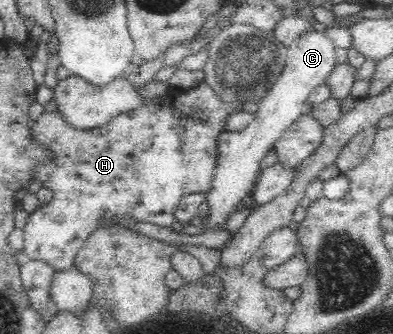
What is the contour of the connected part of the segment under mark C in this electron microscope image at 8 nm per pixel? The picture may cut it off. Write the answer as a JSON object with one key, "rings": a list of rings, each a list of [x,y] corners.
{"rings":[[[314,29],[302,32],[288,47],[286,65],[281,76],[270,86],[266,95],[260,99],[258,109],[250,125],[237,132],[218,133],[218,159],[214,167],[212,185],[204,193],[208,213],[202,220],[202,229],[226,230],[226,222],[236,212],[241,201],[247,201],[249,194],[254,189],[260,170],[260,161],[273,149],[274,141],[292,125],[302,113],[310,109],[311,105],[306,102],[318,85],[324,84],[326,77],[332,73],[338,63],[335,56],[336,46],[326,34]]]}

